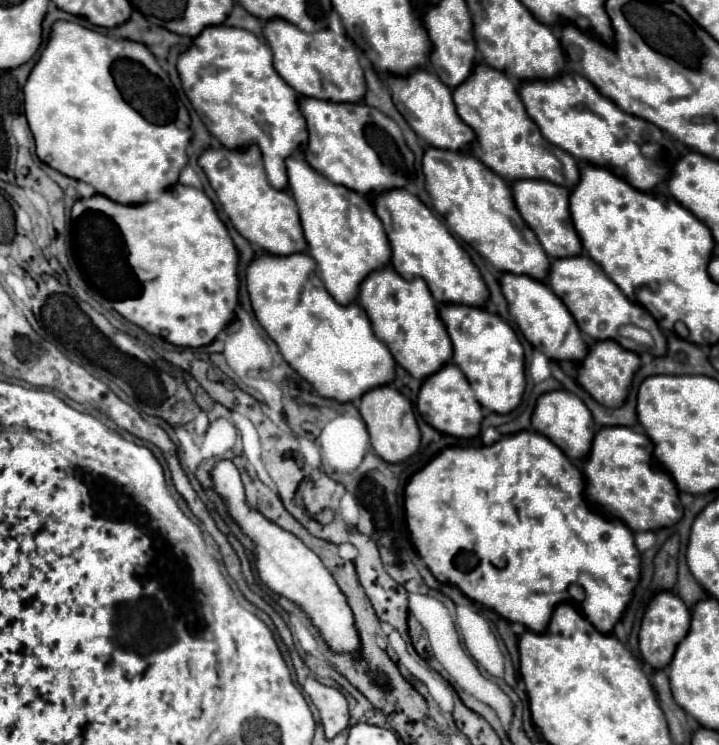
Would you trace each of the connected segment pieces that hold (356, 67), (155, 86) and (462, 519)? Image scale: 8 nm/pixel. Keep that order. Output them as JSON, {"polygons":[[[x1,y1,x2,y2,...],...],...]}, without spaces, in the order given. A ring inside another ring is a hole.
{"polygons":[[[270,19,264,25,264,37,274,51,274,67,278,75,296,89,302,97,326,99,332,103,358,103,366,93,364,73,358,61,356,47,344,33,330,29,306,33,284,19]],[[56,21,50,41,24,85,24,111,36,139,38,159,72,179,90,183,100,195,122,205,146,203,148,193,174,187,188,163,186,147,192,129,186,108,178,107,176,119,172,93,150,73,158,67,154,55,142,43,110,41,108,35,78,23]],[[520,431,518,435,502,437,502,441,494,443,490,447,450,447,450,449,444,449,436,459,432,459,424,469,420,469,410,479,410,483,404,489,404,495,406,495,404,509,406,509,406,521,408,521,408,529,412,533,412,541,418,549,420,557,424,559,424,563,428,565,428,569,432,571,432,575,438,581,456,585,468,599,478,601,488,609,494,609,496,613,500,613,504,619,508,619,512,623,522,623,528,631,534,631,534,633,546,631,546,625,550,621,554,607,558,603,568,601,570,599,568,587,572,583,578,583,584,587,584,593,586,593,586,597,582,601,582,613,588,617,588,621,600,633,608,635,608,633,612,633,614,625,622,617,622,613,632,597,632,591,640,581,640,553,634,545,634,533,620,519,610,517,610,521,608,521,602,513,596,513,596,509,592,511,588,501,584,499,584,491,586,491,584,475,570,459,566,459,566,455,562,455,562,451,558,447,554,447,554,443,550,443,550,439,546,439,544,435,538,435,536,431]]]}

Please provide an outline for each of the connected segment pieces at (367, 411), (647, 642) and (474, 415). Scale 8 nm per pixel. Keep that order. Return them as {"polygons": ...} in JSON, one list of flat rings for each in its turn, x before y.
{"polygons":[[[384,385,368,391,360,399,360,415,370,433,370,445,386,463,402,463,410,459,420,447,420,429,412,411,412,403,394,387]],[[664,591,664,593,658,593,646,613,644,613,644,619,642,619,642,627,640,627,640,653,642,657,654,667,654,669,664,669,670,659,674,657,674,651,678,647,678,643,686,637,686,631,690,629,690,609,684,605,684,601,676,595,676,593,670,593,670,591]],[[454,363,444,365,438,373,430,375,424,381,424,385,418,393,418,413,422,415,422,419,428,425,432,425,436,431,450,435,450,437,472,439,480,433,482,407,474,399,474,391,472,391,468,379,462,375,462,371,458,371,458,367]]]}

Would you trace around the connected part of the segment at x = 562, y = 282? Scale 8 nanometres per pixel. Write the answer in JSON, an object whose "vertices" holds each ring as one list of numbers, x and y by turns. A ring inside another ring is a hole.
{"vertices":[[578,255,578,257,564,257,556,259,550,267,546,283,550,289,566,303,568,311,574,315,580,331,594,339,594,341,606,341,606,339,616,339,618,337,618,327,622,325,636,325,652,333,654,343,658,347,658,355,666,355,666,337,662,329,658,327,656,319,638,303,630,303,626,295,618,289,618,285,598,267,596,261,592,261,588,255]]}

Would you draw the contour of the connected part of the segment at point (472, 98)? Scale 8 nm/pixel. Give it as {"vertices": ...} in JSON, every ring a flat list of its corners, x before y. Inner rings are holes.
{"vertices":[[482,63,476,65,472,75,454,89,454,103,462,121,468,123,476,133,476,141,472,145,474,155,502,179,510,183,518,179,542,179,562,185,570,191,578,185,580,165,570,153,554,147,542,137,538,125,524,109,516,83,512,83,502,71]]}

